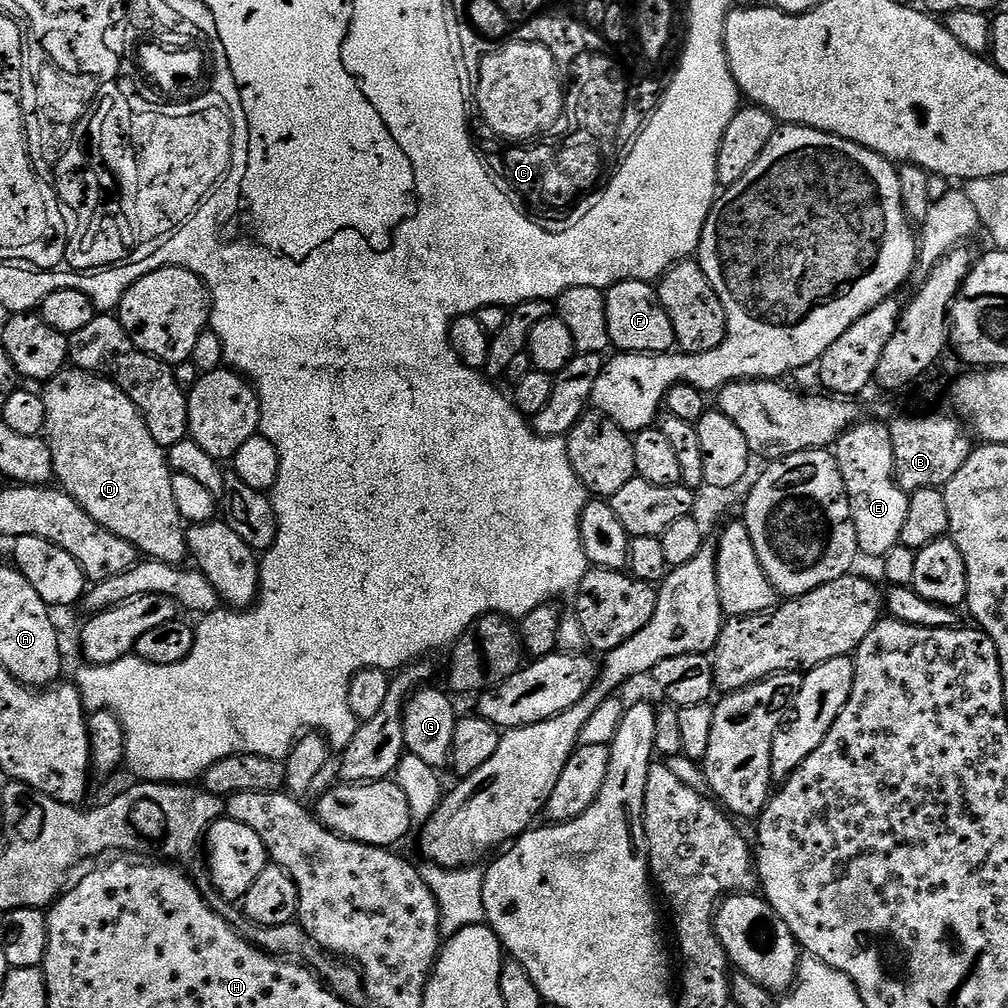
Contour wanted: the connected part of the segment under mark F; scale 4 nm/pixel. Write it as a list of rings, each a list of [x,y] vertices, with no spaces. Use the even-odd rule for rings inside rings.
[[[623,280],[604,292],[606,326],[610,330],[611,347],[620,352],[668,354],[677,347],[674,326],[660,304],[657,289],[647,280]]]

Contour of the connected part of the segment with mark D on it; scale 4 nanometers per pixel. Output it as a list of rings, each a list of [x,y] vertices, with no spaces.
[[[65,370],[58,373],[53,380],[47,381],[43,385],[42,395],[46,406],[46,422],[44,423],[43,435],[47,439],[48,449],[52,451],[52,469],[55,479],[57,481],[60,479],[58,481],[59,487],[68,495],[73,496],[82,506],[82,510],[86,510],[86,514],[90,514],[90,518],[94,518],[94,522],[98,522],[98,526],[106,526],[106,530],[110,530],[110,534],[118,534],[118,538],[126,538],[126,542],[130,542],[130,546],[134,546],[137,553],[143,554],[150,560],[161,560],[167,564],[183,565],[189,559],[190,553],[186,522],[178,514],[178,502],[174,502],[174,486],[172,485],[174,473],[168,466],[165,449],[161,448],[158,442],[154,442],[154,434],[150,434],[150,430],[144,421],[144,415],[137,410],[130,397],[108,377],[79,370]]]

